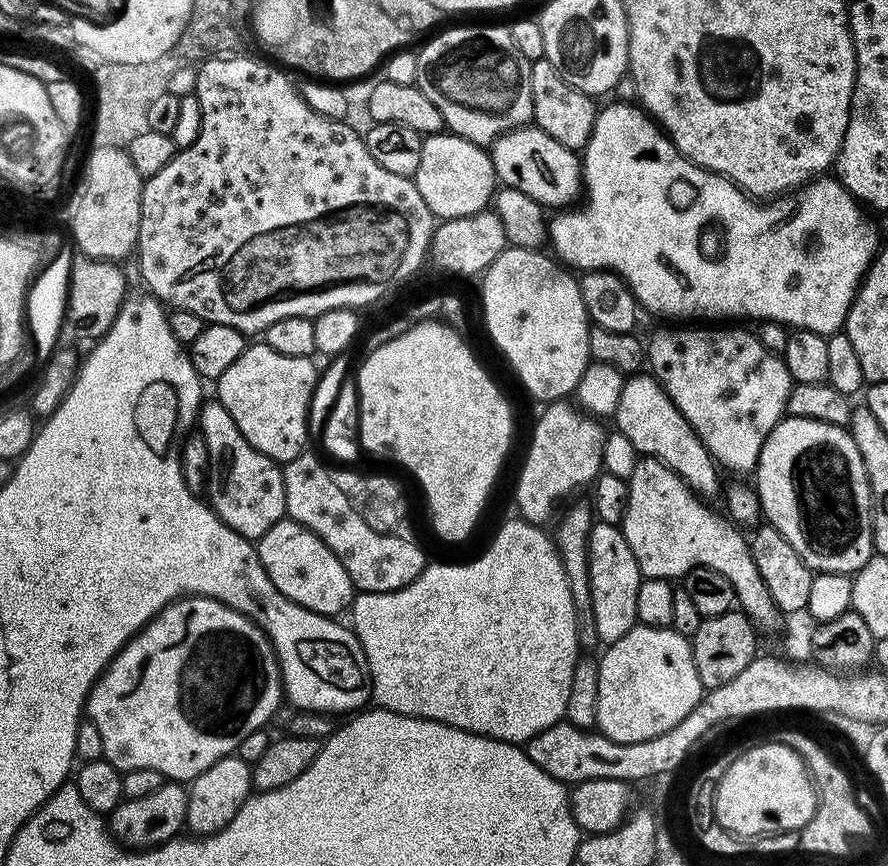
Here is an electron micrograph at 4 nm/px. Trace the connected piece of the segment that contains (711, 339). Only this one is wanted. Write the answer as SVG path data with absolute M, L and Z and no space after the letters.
M672 326L660 328L646 340L646 364L651 375L664 388L665 394L706 446L708 455L721 469L755 473L766 438L787 410L794 381L786 370L783 355L766 350L755 331L744 326Z

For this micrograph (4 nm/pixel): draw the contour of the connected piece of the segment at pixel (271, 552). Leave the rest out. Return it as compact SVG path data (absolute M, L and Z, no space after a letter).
M291 518L274 522L274 526L270 526L270 530L260 536L256 553L260 555L270 582L274 582L274 586L278 586L278 590L286 594L286 598L298 602L298 606L333 618L339 617L339 612L347 613L351 609L354 581L346 566L338 562L334 550L330 550L330 546L326 546L322 538L314 535L307 523L299 524Z

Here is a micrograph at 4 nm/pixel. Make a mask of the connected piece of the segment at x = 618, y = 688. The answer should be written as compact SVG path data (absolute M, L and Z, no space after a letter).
M640 624L603 649L604 657L598 660L596 723L599 731L614 742L642 742L646 738L654 738L670 730L670 726L678 726L678 722L682 722L682 718L686 718L686 714L690 714L700 701L702 689L689 637L674 629L672 626L651 628Z

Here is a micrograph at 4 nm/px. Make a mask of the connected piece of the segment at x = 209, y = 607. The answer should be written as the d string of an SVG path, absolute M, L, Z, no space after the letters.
M190 596L172 601L149 622L145 628L141 628L120 652L109 662L103 674L96 679L96 685L92 687L92 693L86 701L86 716L101 735L103 759L108 760L121 773L130 770L158 770L172 782L191 782L195 780L202 770L214 766L223 756L233 755L239 749L242 738L261 731L264 723L280 708L280 700L285 699L284 683L280 680L280 663L276 660L276 652L272 643L268 641L268 635L252 620L248 620L241 612L236 612L230 606L226 606L220 600L213 600L210 596Z

